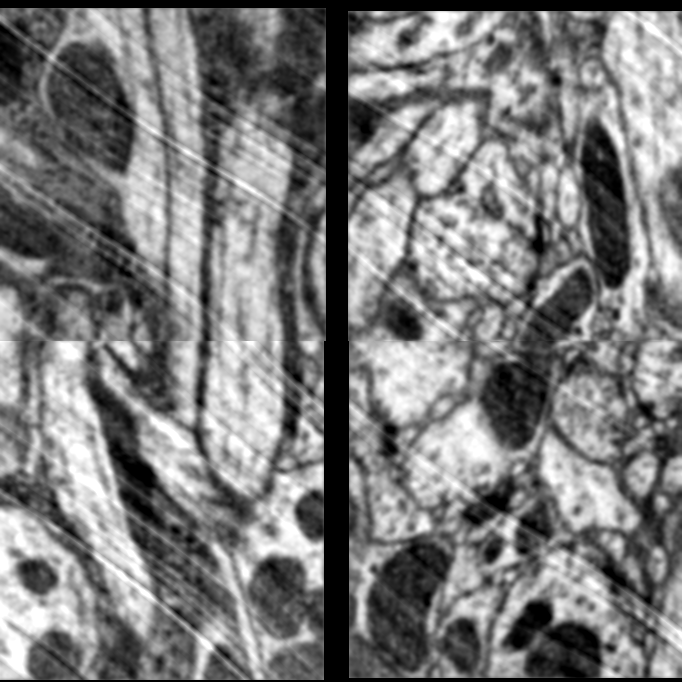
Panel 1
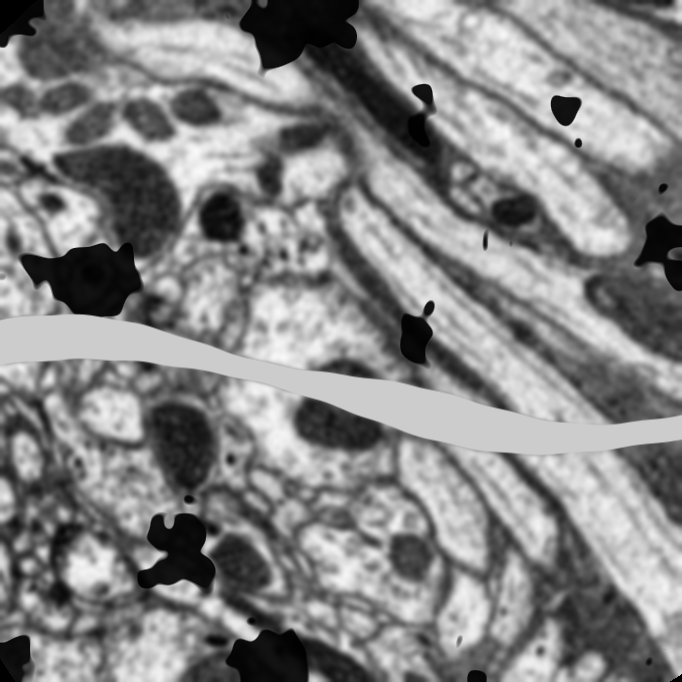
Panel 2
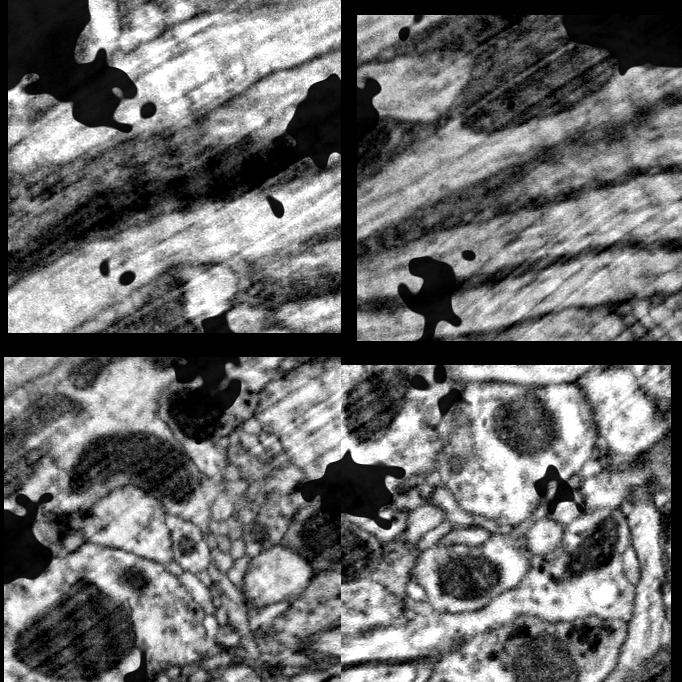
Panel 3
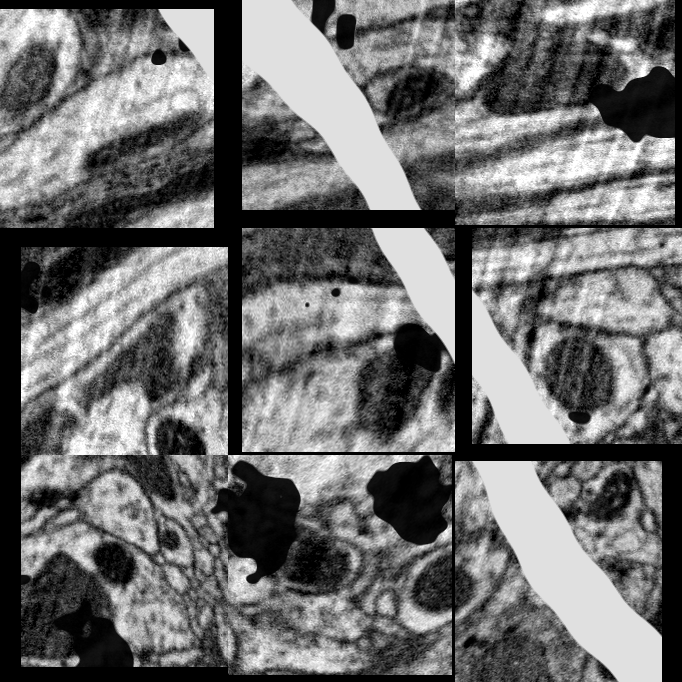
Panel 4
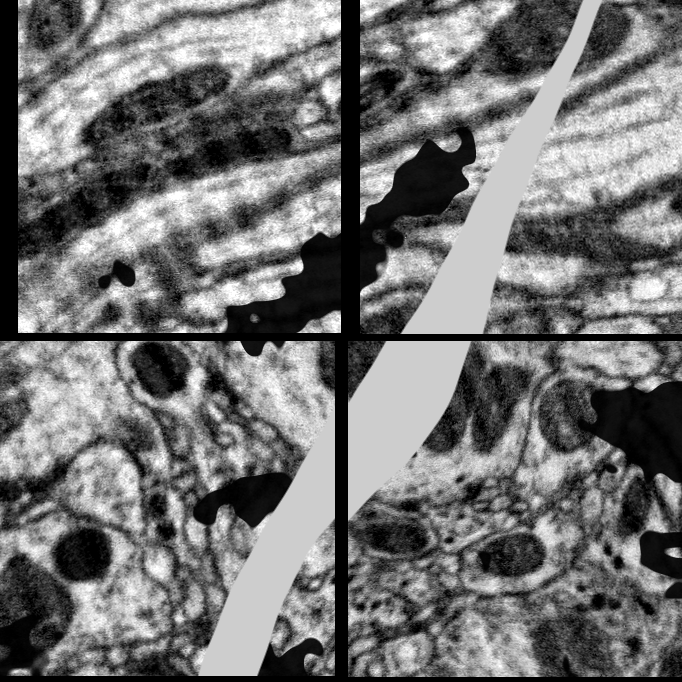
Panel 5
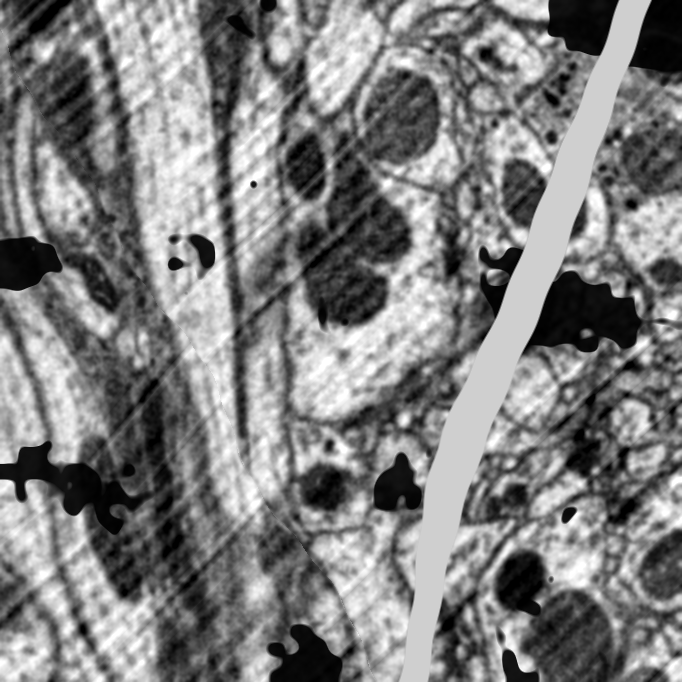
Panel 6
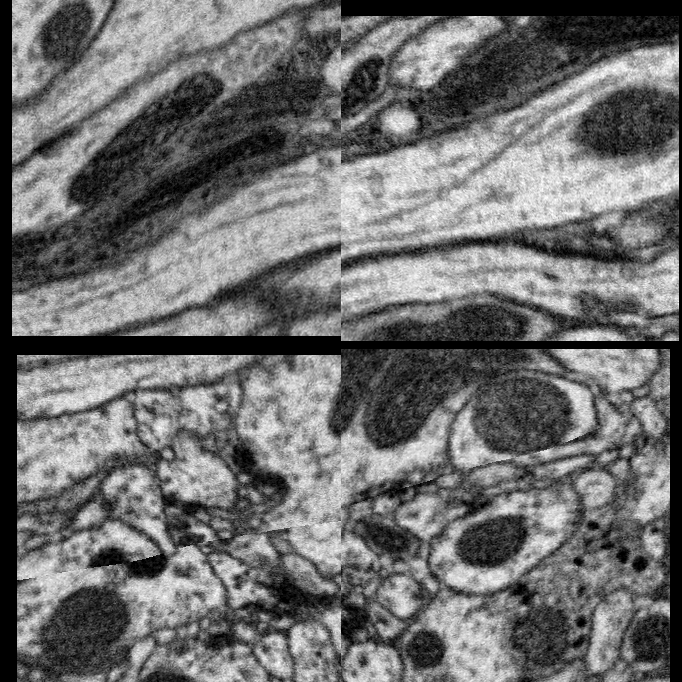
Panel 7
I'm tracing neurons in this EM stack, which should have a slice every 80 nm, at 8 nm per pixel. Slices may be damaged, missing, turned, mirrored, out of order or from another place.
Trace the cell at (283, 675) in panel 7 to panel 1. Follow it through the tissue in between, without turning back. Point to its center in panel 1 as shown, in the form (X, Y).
(642, 470)

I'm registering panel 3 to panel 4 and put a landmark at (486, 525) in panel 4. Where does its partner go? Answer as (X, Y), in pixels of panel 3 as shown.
(512, 521)

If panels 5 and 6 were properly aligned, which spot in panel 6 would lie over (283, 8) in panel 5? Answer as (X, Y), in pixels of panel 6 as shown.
(30, 371)

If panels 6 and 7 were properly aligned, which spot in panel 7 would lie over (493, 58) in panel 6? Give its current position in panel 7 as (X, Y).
(626, 494)

